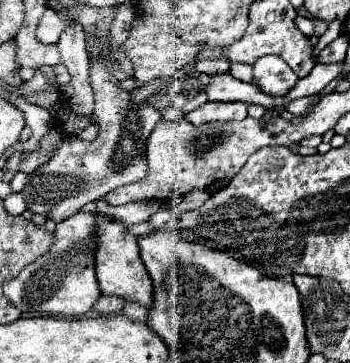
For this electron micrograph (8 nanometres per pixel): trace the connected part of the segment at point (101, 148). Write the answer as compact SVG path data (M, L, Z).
M96 35L90 37L90 85L94 89L94 115L98 117L100 135L86 143L78 137L64 137L56 155L34 173L28 175L28 183L22 191L26 205L32 213L40 213L56 223L76 215L86 203L104 197L106 193L136 183L146 177L146 141L156 123L162 119L160 111L152 105L136 105L130 101L130 91L118 87L106 55L98 47Z

